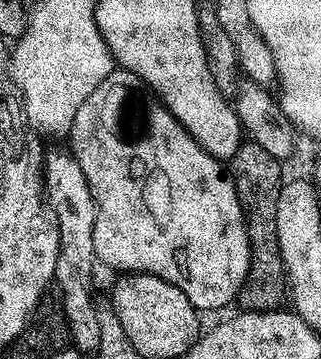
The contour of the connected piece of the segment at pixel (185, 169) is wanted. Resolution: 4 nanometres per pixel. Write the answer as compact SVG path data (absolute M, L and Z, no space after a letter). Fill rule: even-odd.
M126 71L112 72L108 80L102 81L81 103L81 111L77 119L73 119L73 127L69 134L71 141L70 156L79 164L81 171L86 175L87 182L91 188L91 194L95 200L95 222L93 223L93 247L96 258L103 261L111 269L120 269L120 274L128 273L148 273L154 277L165 279L165 283L173 283L189 303L193 303L196 309L206 311L206 309L223 309L230 301L234 302L239 295L239 289L243 281L247 278L249 263L251 262L251 244L247 238L247 225L243 221L243 210L239 208L239 196L233 191L233 181L230 176L225 175L216 165L214 160L208 158L198 145L194 144L190 137L186 136L181 127L181 123L175 121L175 116L169 113L161 103L147 105L143 109L142 88L137 87L135 76Z

